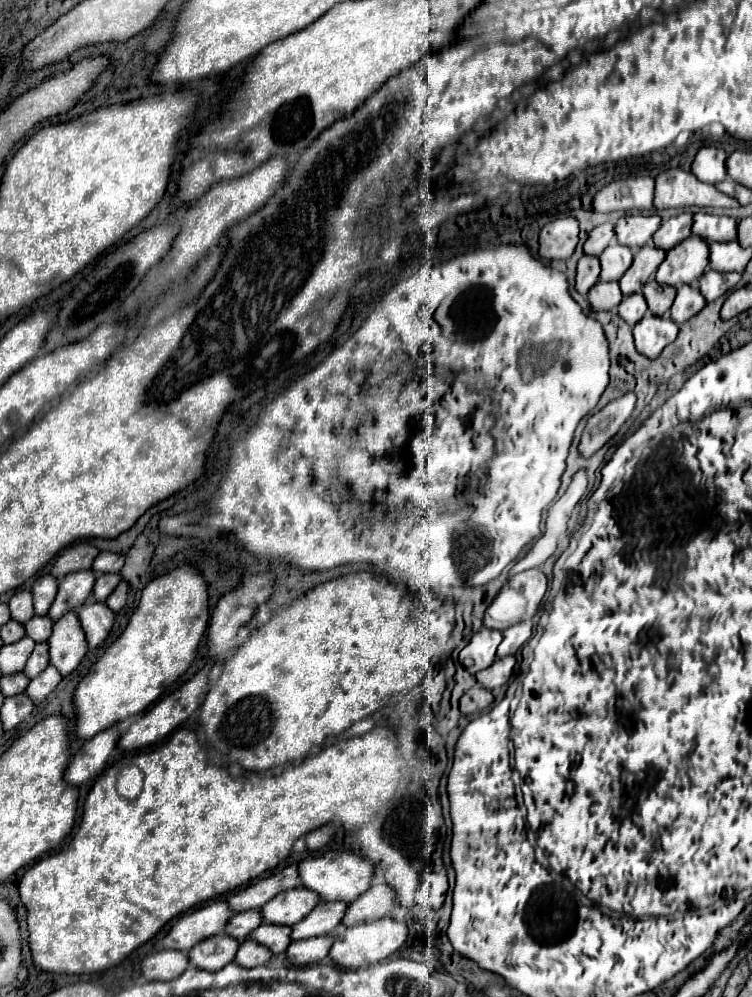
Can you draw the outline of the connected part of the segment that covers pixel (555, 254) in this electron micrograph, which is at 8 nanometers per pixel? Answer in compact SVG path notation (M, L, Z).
M564 217L548 223L540 231L540 255L546 259L568 259L578 245L578 221Z

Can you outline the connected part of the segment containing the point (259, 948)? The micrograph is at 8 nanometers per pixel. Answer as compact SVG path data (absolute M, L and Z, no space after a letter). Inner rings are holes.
M246 939L242 941L238 953L236 953L236 963L242 967L258 967L258 965L266 965L270 961L272 953L270 949L266 949L264 945L260 945L258 941Z

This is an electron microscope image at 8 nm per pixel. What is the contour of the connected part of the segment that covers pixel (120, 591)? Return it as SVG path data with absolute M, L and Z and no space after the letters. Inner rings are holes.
M122 579L118 583L118 589L114 589L114 593L106 599L106 605L118 613L126 605L126 597L128 597L128 583Z

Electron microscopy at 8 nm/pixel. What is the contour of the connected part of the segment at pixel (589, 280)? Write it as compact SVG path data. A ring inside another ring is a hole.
M582 255L578 261L578 273L576 273L576 291L580 295L586 295L590 287L598 281L600 275L600 261L592 255Z

